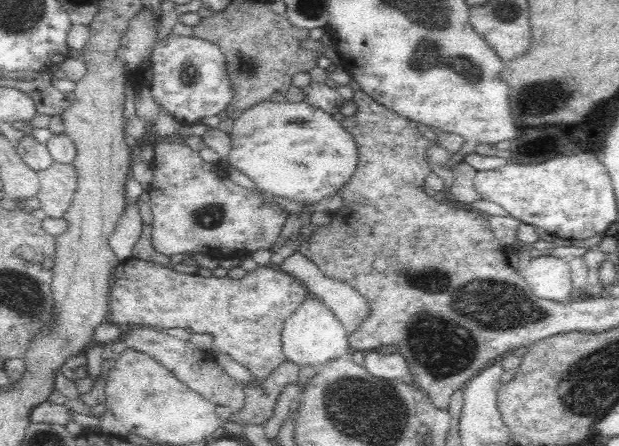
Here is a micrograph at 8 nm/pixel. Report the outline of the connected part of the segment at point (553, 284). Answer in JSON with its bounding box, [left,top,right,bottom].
[519,256,573,304]

